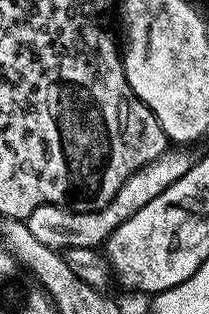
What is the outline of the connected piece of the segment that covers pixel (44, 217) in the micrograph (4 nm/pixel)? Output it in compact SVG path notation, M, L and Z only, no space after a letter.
M179 146L168 147L166 152L162 152L153 162L138 168L137 171L125 180L125 186L117 192L113 202L101 210L92 212L73 212L70 207L60 206L58 204L46 204L37 206L33 214L27 216L27 225L37 242L45 242L45 246L56 250L64 250L71 247L89 247L98 249L106 245L107 239L113 232L121 226L121 222L129 222L141 206L146 206L148 202L153 202L157 194L162 194L164 190L169 190L177 178L181 178L190 170L193 163L193 156L190 151L184 150Z

